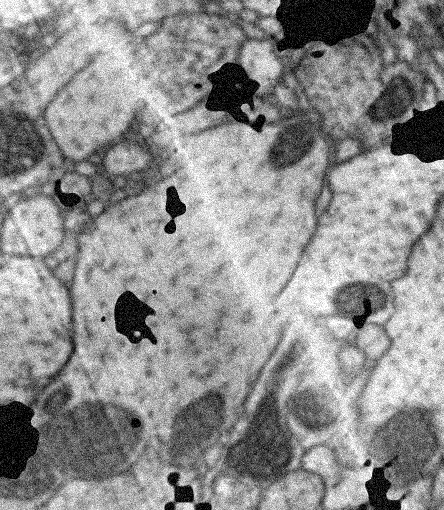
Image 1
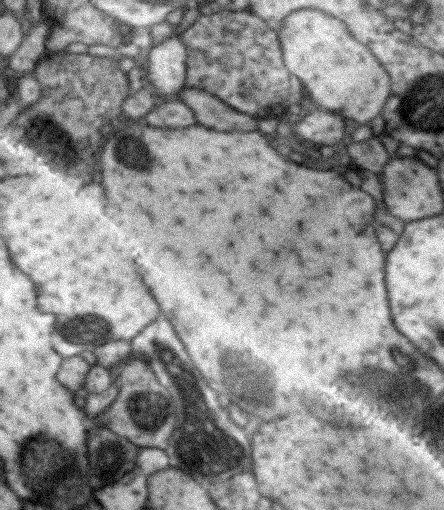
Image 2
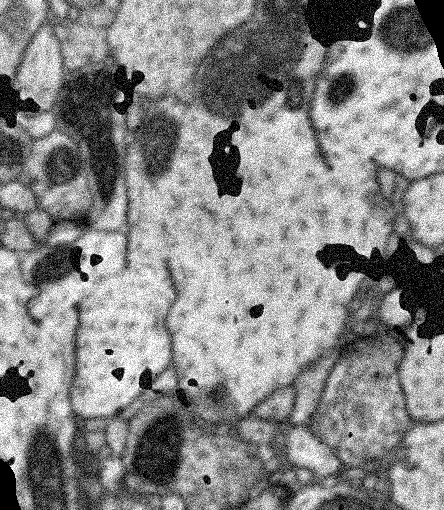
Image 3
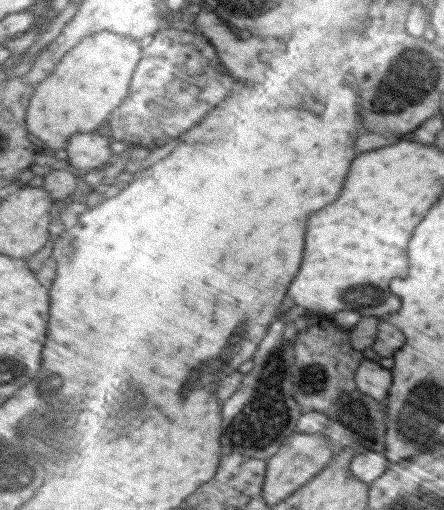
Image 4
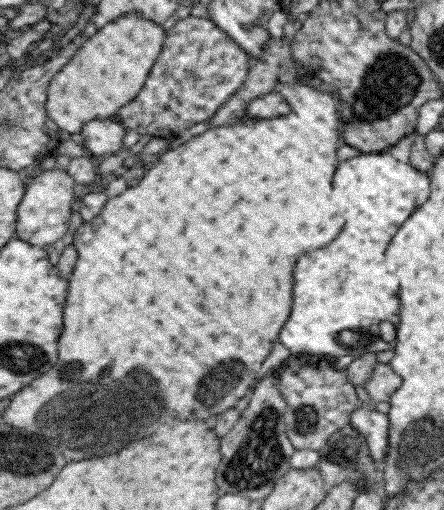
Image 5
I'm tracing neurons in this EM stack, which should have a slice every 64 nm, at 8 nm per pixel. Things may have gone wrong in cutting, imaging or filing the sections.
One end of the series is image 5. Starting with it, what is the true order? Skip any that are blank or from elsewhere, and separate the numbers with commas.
5, 4, 3, 2, 1

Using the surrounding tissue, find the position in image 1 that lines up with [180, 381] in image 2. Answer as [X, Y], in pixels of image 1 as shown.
[280, 380]

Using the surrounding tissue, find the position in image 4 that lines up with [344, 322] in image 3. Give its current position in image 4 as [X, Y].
[154, 167]

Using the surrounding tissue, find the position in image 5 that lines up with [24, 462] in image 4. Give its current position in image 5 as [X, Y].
[45, 451]

